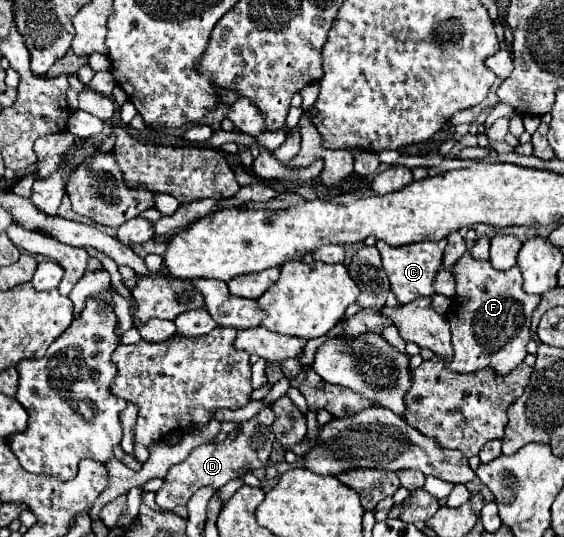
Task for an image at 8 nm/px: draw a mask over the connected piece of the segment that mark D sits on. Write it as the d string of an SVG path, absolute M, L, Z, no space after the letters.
M264 407L254 419L242 423L238 433L230 433L224 443L206 443L206 445L196 447L182 463L170 467L170 471L164 479L164 485L156 491L156 503L162 509L172 511L178 505L186 505L188 499L200 487L220 489L230 479L238 479L248 471L264 467L268 457L270 457L272 443L274 443L274 433L272 433L272 427L270 427L272 421L274 421L274 413L268 407Z

